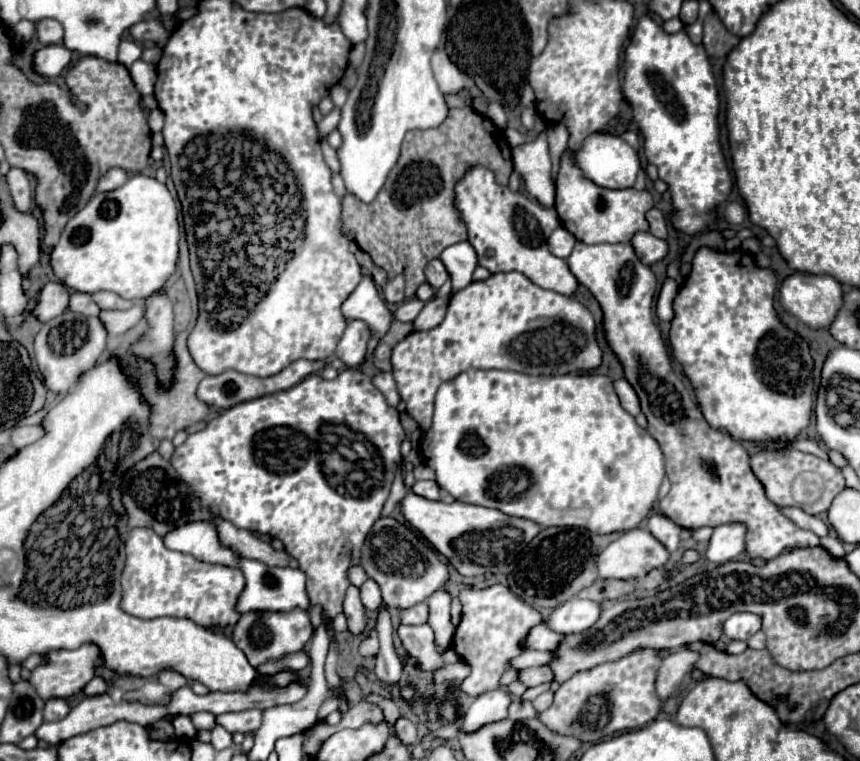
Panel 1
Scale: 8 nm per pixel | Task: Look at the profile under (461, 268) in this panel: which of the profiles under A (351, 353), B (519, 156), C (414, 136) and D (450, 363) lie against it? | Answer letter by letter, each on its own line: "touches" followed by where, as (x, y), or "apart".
A: apart
B: apart
C: touches (451, 245)
D: touches (461, 289)

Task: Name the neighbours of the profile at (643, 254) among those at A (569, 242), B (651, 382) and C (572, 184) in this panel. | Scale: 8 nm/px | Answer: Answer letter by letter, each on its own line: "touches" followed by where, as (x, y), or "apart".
A: apart
B: touches (638, 257)
C: touches (636, 232)

